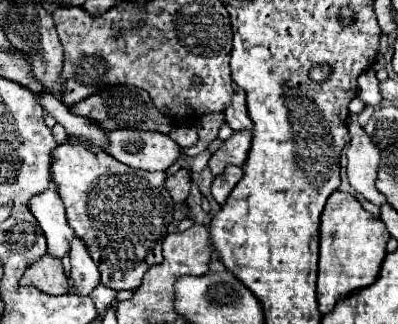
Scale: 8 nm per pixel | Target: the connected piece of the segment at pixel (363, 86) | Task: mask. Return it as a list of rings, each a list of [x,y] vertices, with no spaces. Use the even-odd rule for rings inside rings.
[[[367,70],[359,78],[359,98],[367,106],[379,106],[381,104],[381,90],[379,90],[379,80],[375,76],[375,70]]]

